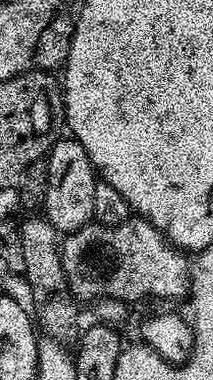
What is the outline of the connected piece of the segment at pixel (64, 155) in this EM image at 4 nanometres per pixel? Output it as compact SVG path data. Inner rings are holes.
M61 138L45 157L47 166L47 189L42 211L52 226L60 234L75 232L92 223L95 211L93 210L93 190L97 183L97 173L89 162L89 154L85 154L85 146L73 138Z

